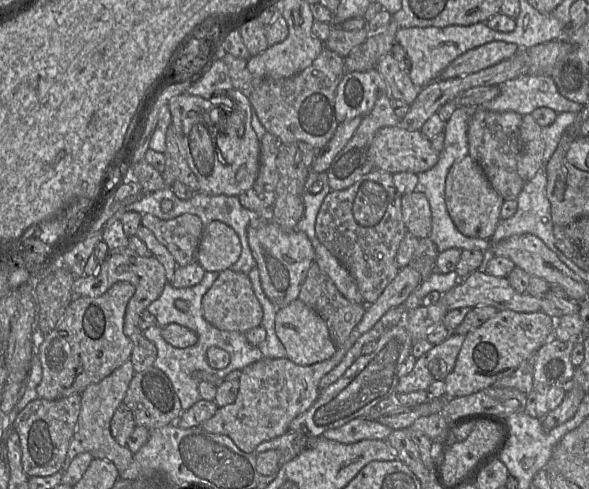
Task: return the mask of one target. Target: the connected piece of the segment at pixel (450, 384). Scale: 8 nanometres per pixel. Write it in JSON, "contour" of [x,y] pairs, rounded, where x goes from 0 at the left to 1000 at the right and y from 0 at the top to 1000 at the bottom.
{"contour":[[[847,634],[812,671],[795,679],[769,759],[756,773],[756,810],[786,812],[835,789],[871,763],[891,736],[941,689],[942,652],[922,636],[890,640]]]}

